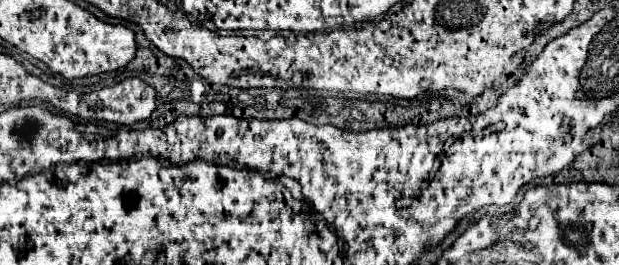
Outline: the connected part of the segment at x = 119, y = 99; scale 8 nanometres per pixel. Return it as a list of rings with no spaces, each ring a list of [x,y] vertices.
[[[137,77],[123,79],[113,86],[105,87],[98,91],[80,94],[77,91],[57,93],[55,105],[63,111],[71,112],[83,119],[95,118],[101,122],[121,123],[121,125],[133,125],[137,121],[147,119],[155,109],[155,89],[147,85],[145,81]]]

